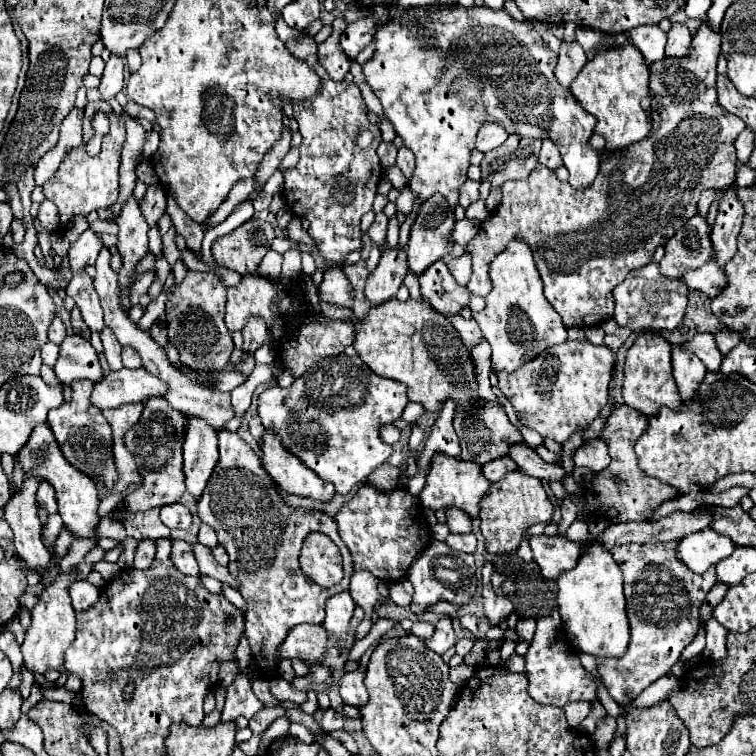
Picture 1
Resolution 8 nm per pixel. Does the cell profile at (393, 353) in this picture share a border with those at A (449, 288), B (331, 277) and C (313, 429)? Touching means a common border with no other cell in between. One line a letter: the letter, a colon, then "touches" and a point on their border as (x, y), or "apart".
A: touches (431, 307)
B: touches (336, 305)
C: touches (388, 378)

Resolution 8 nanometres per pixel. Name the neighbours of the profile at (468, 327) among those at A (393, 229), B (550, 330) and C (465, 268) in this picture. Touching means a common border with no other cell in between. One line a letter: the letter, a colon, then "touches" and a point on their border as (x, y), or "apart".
A: apart
B: touches (479, 327)
C: apart

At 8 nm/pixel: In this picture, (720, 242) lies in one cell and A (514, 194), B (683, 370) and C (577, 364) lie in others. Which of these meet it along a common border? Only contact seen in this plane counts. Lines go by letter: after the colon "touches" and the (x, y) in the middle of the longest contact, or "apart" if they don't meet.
A: touches (726, 186)
B: apart
C: apart

